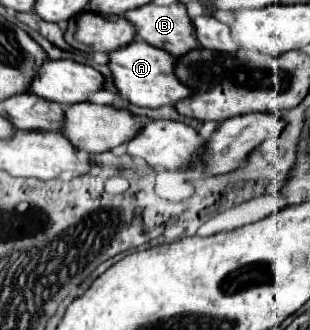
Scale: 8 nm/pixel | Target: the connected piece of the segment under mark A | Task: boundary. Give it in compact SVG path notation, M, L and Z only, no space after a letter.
M132 41L126 47L108 53L110 61L108 67L114 77L114 87L118 89L120 97L130 101L138 107L160 107L160 105L174 105L176 101L190 95L190 89L182 85L174 75L174 57L162 49L154 49L144 41Z

